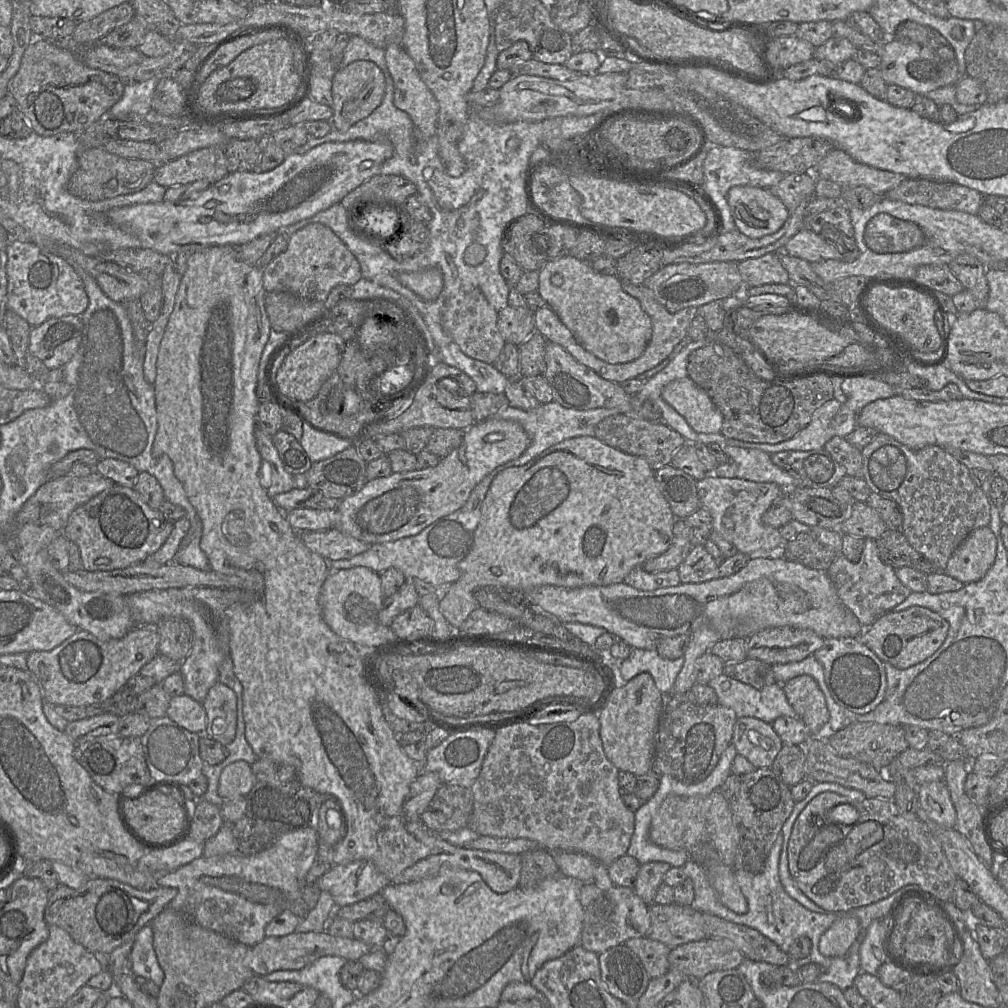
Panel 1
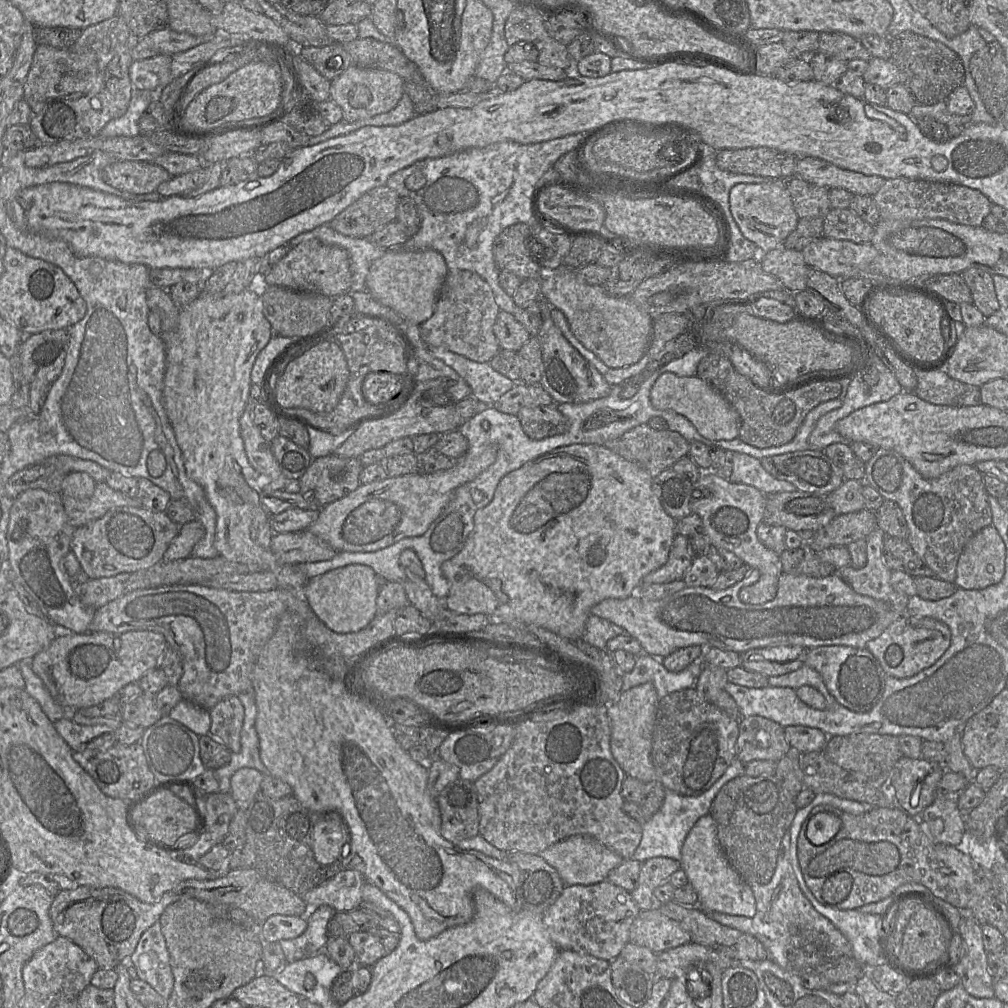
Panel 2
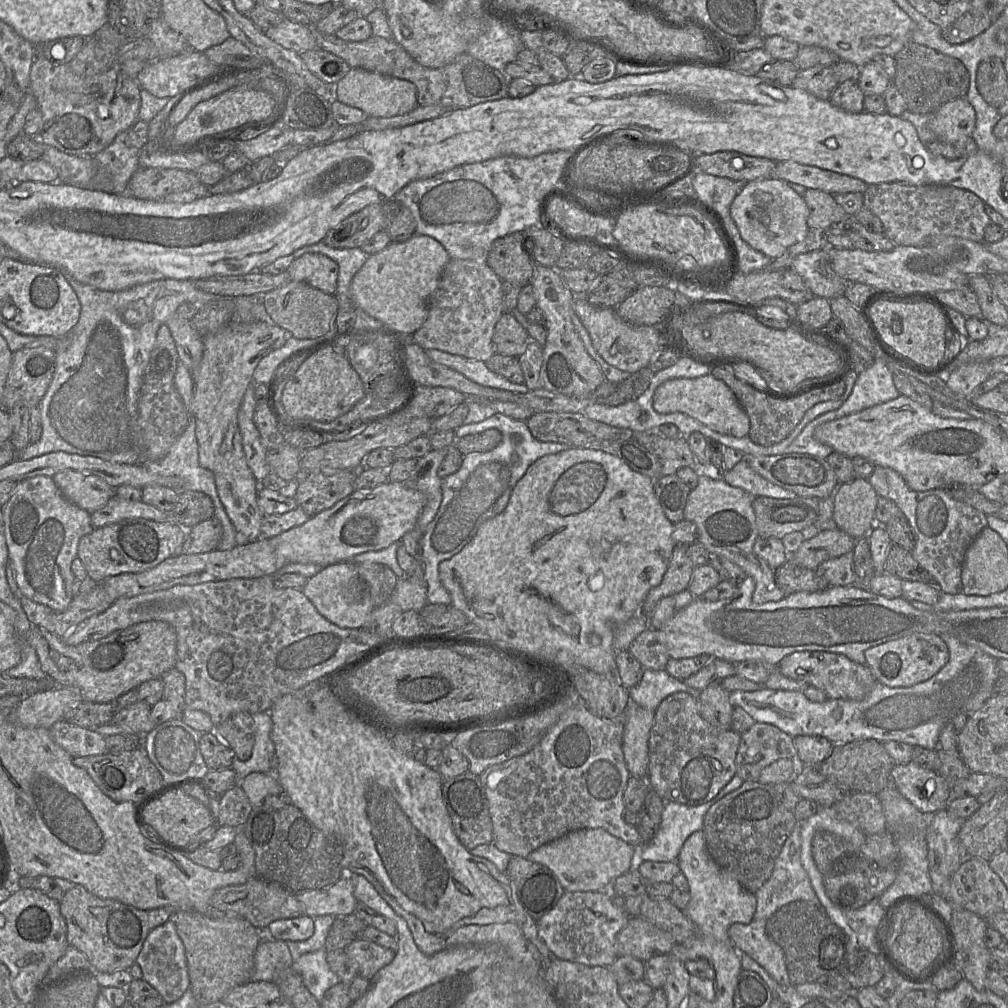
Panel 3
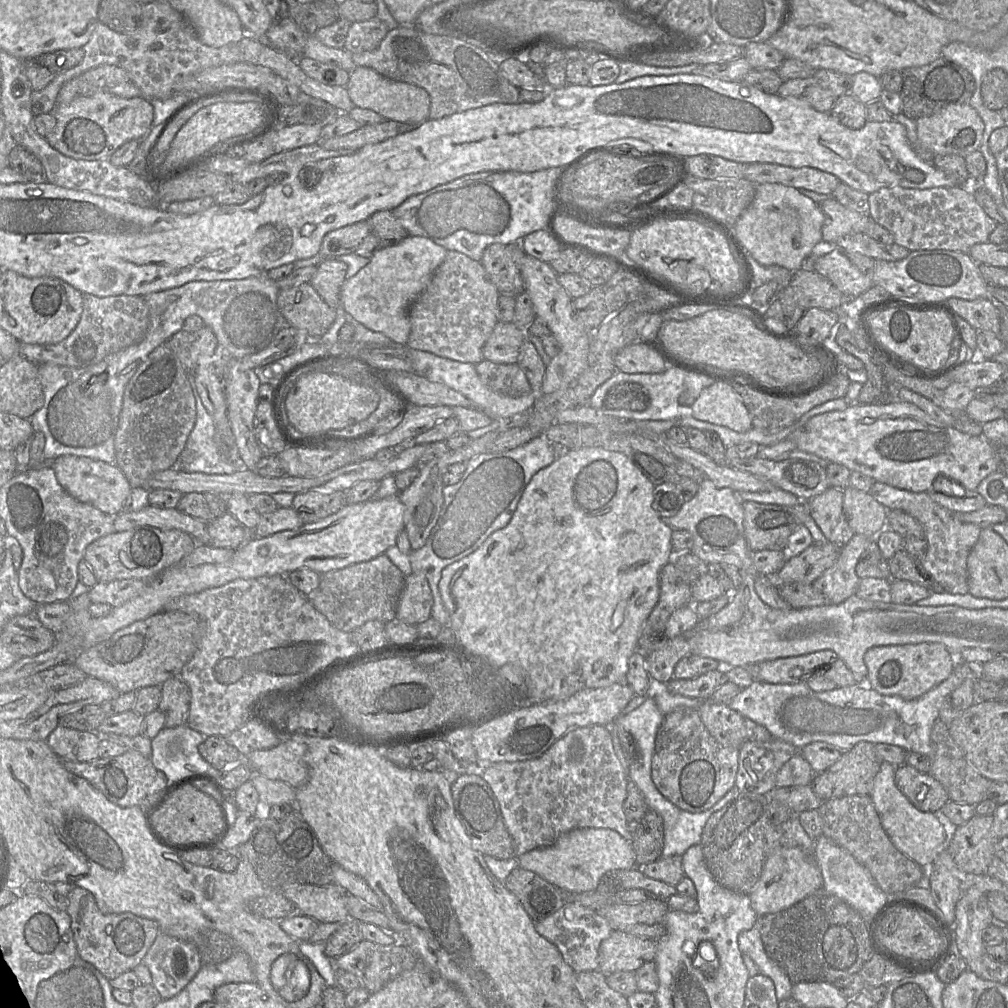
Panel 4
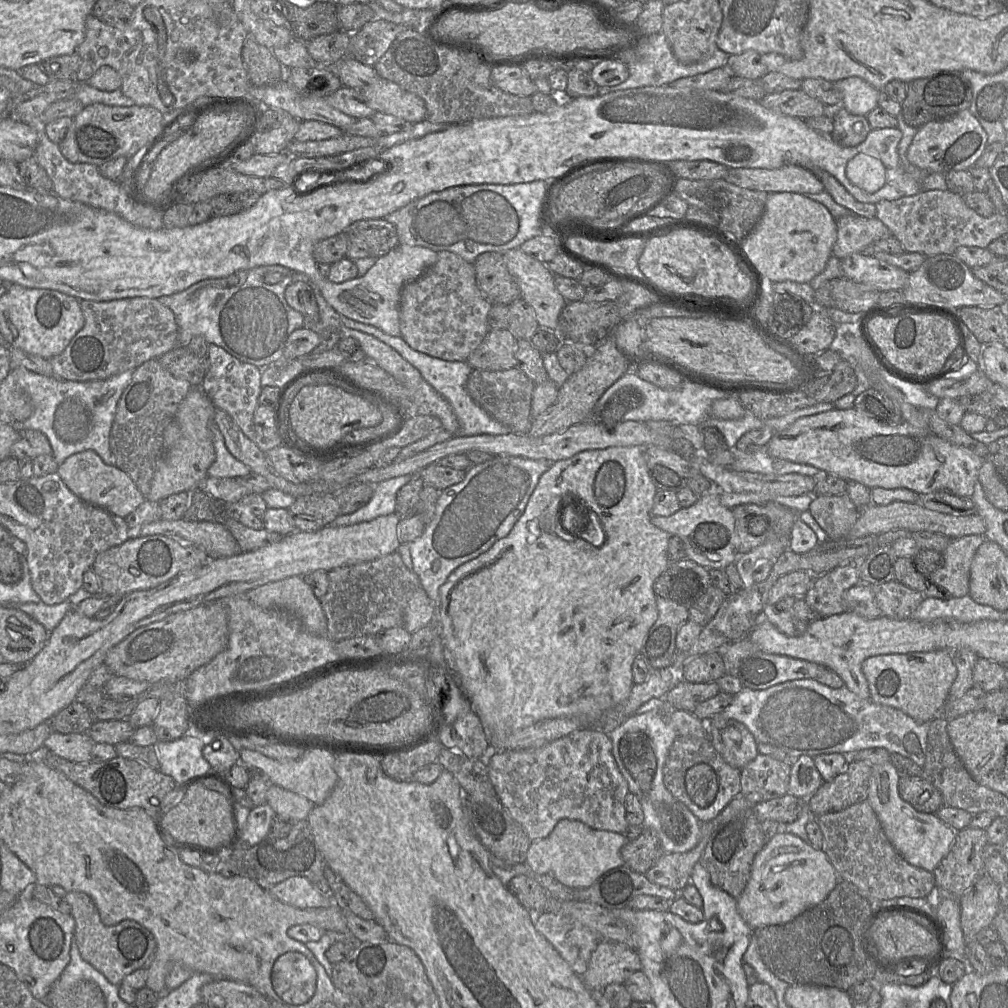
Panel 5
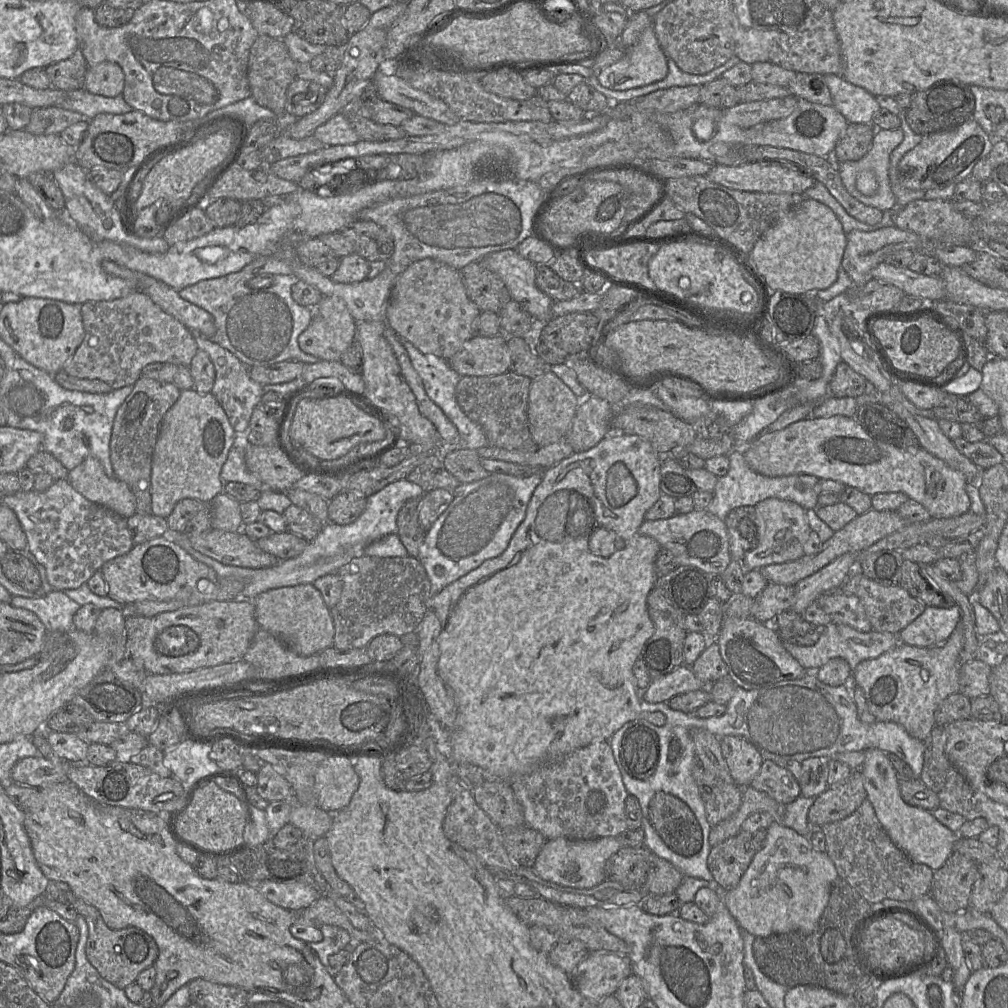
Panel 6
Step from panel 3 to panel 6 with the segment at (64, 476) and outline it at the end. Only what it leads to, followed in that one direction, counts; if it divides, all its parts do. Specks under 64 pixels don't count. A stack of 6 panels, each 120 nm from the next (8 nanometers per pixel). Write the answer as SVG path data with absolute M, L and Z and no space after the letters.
M87 457L69 471L70 485L89 501L108 508L125 519L137 514L137 503L127 484L117 478L109 478L99 460Z

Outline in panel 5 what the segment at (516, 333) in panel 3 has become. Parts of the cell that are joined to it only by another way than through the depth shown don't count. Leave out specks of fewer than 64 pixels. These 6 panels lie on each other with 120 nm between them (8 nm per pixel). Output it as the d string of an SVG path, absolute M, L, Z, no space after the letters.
M508 329L490 330L467 358L472 369L504 371L517 367L517 339Z

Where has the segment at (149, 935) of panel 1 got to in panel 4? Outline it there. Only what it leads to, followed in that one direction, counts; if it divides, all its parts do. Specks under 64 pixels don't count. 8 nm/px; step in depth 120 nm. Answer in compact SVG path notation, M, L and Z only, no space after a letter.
M160 932L142 963L151 973L152 985L162 1000L177 995L197 974L201 959L193 942Z

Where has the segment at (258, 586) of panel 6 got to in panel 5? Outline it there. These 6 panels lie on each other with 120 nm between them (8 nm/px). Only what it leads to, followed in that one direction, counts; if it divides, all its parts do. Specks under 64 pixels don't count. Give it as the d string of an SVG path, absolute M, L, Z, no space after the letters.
M397 476L375 484L373 496L366 505L351 514L339 515L329 525L348 526L396 512L397 493L411 480L411 476Z

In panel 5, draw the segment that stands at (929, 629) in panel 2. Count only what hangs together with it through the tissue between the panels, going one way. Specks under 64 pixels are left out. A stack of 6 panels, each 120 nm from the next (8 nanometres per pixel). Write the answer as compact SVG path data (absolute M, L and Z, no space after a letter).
M947 650L873 656L862 663L862 670L873 702L898 709L918 723L931 722L941 714L957 676Z

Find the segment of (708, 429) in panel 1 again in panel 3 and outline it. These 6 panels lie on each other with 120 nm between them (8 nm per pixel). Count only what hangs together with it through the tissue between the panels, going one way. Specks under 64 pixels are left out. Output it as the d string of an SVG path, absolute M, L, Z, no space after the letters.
M710 373L698 378L674 378L659 385L653 394L653 409L659 414L681 412L711 430L736 438L748 436L750 421L733 391Z

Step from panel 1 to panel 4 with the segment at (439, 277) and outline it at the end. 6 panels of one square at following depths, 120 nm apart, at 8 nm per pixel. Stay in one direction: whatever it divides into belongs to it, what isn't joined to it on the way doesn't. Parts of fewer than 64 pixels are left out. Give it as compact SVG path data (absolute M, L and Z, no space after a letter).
M408 236L397 245L380 248L369 263L340 289L340 305L353 319L380 332L398 346L406 346L411 331L409 311L444 261L447 250L432 240Z

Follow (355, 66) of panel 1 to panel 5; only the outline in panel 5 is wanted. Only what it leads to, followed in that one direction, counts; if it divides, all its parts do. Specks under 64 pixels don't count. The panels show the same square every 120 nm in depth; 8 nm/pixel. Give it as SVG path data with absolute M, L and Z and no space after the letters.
M380 76L359 90L365 103L375 112L393 115L413 124L426 119L426 105L422 98L398 84Z

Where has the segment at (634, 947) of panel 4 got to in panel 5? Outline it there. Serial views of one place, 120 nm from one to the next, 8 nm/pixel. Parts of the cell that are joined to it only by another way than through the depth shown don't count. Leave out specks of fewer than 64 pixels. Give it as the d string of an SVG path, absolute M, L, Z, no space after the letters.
M600 940L581 978L591 992L603 991L609 984L623 984L638 970L641 970L641 961L636 949L618 942Z

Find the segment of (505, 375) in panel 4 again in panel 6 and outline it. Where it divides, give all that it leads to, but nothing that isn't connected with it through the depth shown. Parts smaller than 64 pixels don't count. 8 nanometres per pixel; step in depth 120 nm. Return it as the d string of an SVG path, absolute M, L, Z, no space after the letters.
M511 371L491 377L463 376L456 387L456 399L463 413L482 428L489 445L506 450L535 452L539 447L532 439L528 421L528 395L531 383L529 378Z

